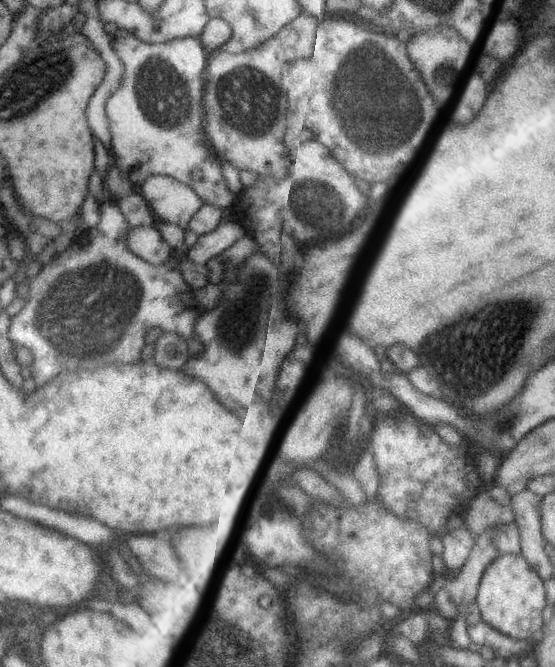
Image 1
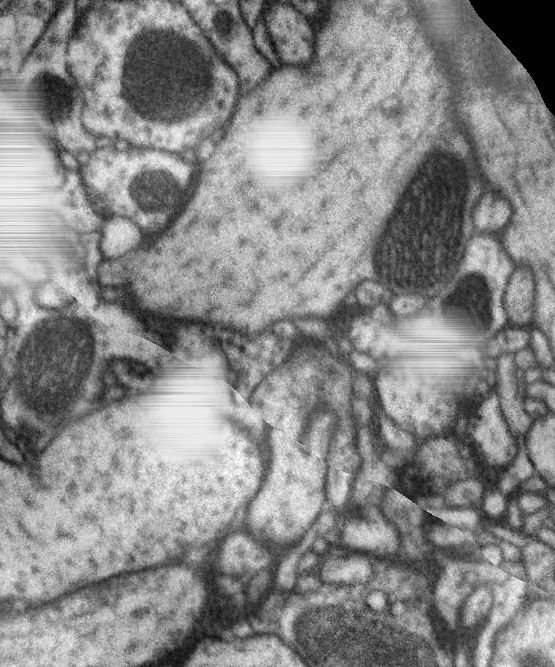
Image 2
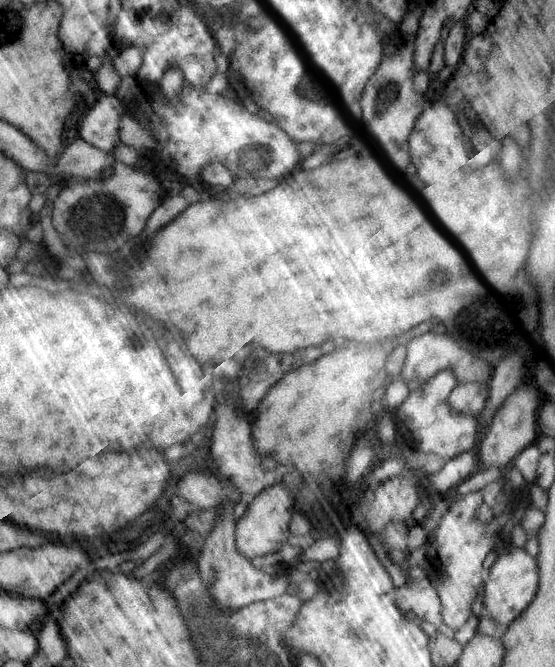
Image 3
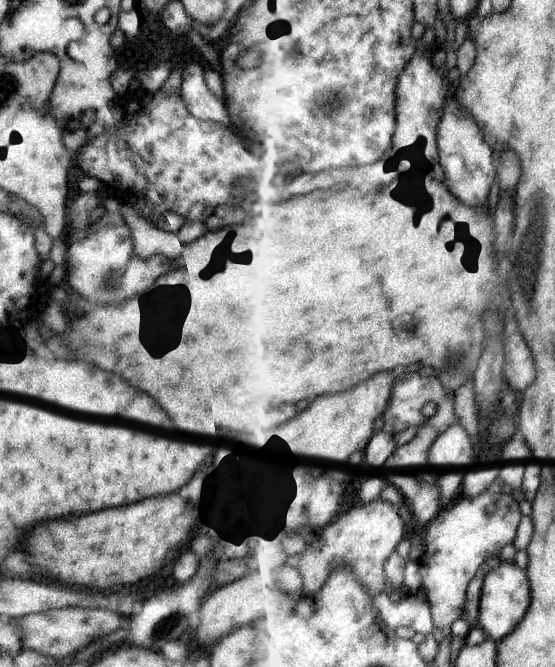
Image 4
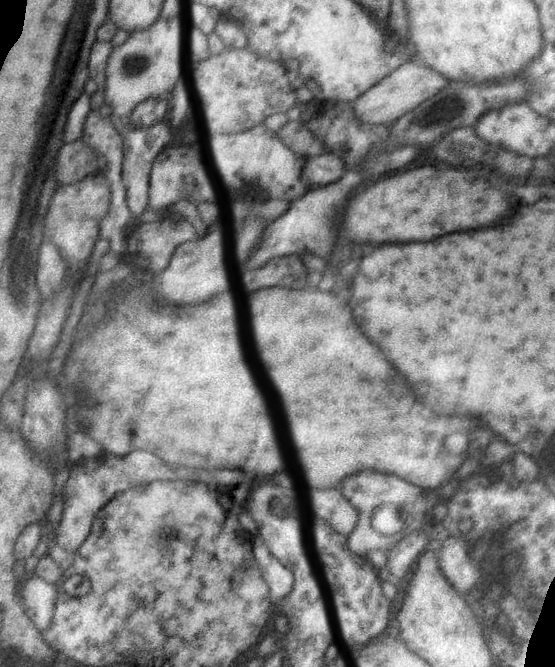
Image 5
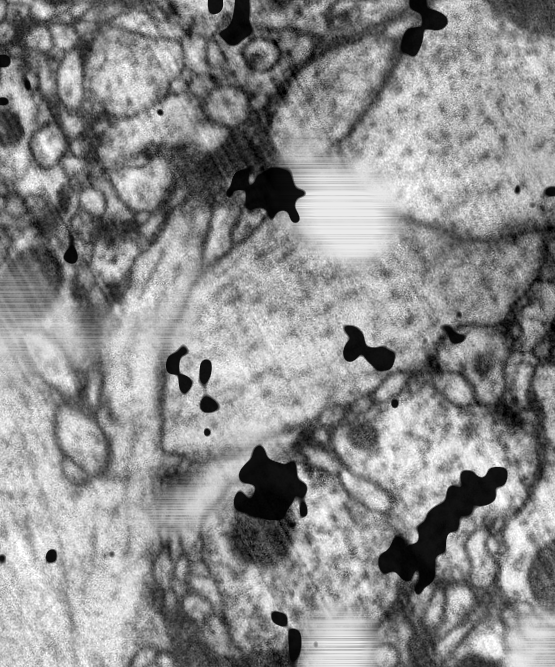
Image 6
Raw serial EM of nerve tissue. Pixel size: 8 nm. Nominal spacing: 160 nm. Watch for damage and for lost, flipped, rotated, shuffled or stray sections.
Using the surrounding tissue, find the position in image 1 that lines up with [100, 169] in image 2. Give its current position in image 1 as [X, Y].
[254, 184]

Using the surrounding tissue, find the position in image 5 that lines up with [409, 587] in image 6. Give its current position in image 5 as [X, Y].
[250, 665]

